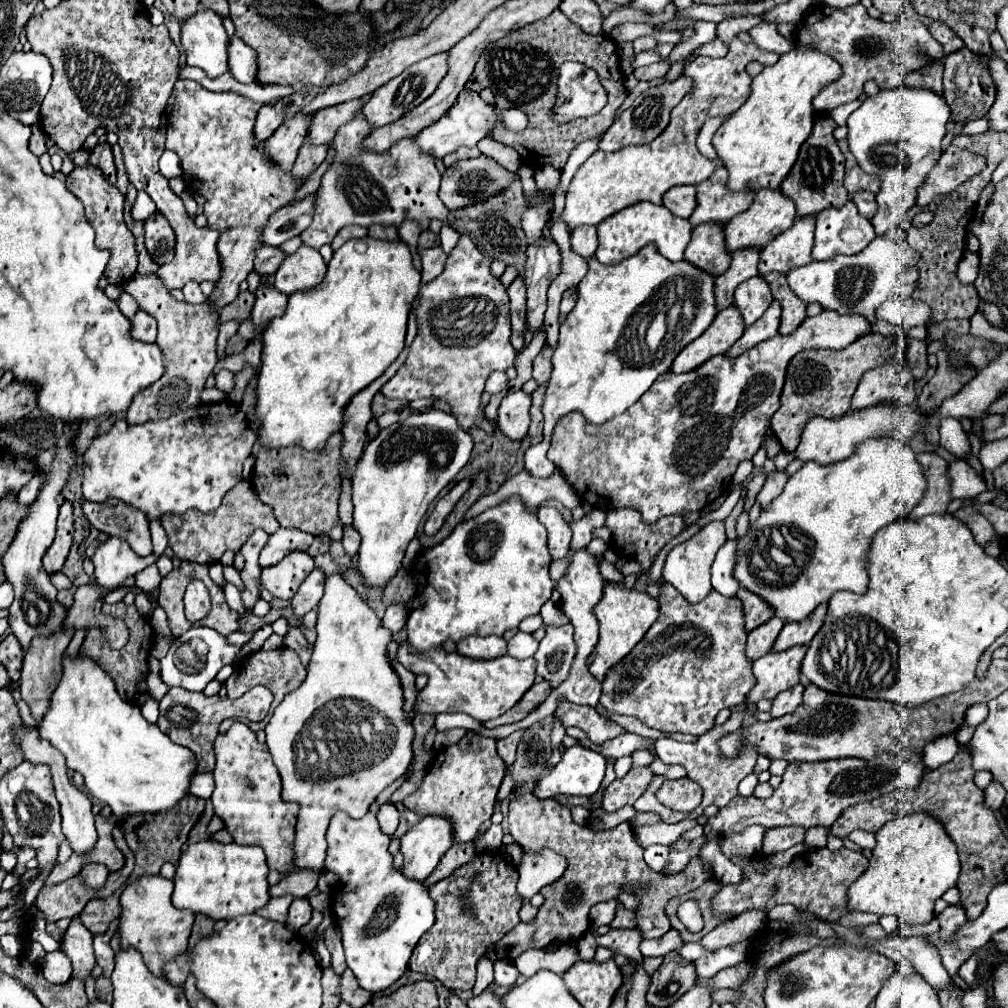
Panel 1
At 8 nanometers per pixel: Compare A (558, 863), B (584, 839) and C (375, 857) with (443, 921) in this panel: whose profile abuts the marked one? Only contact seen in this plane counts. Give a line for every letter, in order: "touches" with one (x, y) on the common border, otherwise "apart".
A: touches (516, 886)
B: touches (499, 939)
C: touches (429, 929)

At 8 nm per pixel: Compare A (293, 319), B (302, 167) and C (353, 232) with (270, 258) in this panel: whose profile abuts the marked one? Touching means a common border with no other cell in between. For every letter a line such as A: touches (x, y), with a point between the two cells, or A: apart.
A: apart
B: apart
C: apart

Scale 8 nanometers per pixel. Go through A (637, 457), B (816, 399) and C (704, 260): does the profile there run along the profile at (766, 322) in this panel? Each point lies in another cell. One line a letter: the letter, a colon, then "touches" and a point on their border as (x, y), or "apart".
A: touches (751, 347)
B: apart
C: apart

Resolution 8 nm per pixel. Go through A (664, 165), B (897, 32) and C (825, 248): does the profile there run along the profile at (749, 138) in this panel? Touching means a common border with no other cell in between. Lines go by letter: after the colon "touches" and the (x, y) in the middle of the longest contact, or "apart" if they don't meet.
A: touches (747, 97)
B: touches (830, 82)
C: apart

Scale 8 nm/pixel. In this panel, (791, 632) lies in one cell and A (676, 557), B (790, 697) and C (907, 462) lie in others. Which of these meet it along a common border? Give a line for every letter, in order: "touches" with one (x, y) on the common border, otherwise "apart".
A: apart
B: apart
C: touches (808, 614)

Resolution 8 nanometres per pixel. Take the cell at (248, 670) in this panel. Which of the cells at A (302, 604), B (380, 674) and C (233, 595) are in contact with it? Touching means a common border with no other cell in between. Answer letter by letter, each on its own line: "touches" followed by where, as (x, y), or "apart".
A: apart
B: touches (297, 687)
C: apart

